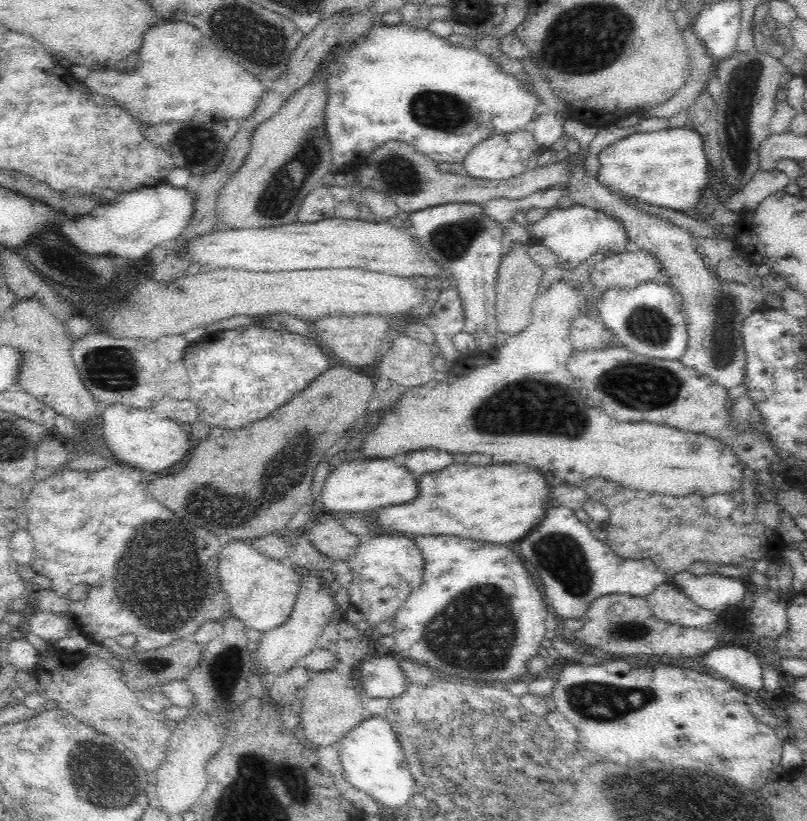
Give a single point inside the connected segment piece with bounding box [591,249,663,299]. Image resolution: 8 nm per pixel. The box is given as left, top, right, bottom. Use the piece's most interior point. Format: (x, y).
(626, 269)

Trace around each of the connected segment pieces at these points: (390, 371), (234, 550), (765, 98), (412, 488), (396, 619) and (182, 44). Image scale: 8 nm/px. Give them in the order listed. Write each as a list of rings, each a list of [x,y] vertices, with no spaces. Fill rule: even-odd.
[[[399,332],[390,336],[392,346],[381,358],[379,372],[405,387],[417,387],[438,378],[433,367],[435,349]]]
[[[233,541],[220,550],[218,578],[230,607],[229,614],[242,621],[244,626],[264,632],[288,620],[296,602],[303,573],[279,561],[262,556],[249,542]]]
[[[753,48],[749,52],[734,52],[729,58],[716,62],[715,74],[718,77],[722,95],[717,103],[717,133],[719,136],[719,145],[721,148],[721,159],[723,169],[723,186],[742,190],[750,180],[760,171],[759,152],[758,149],[764,139],[771,134],[768,131],[768,124],[772,114],[775,112],[776,91],[780,86],[786,86],[789,78],[788,70],[782,66],[779,55],[768,56],[762,52],[756,52]]]
[[[370,458],[364,462],[352,460],[338,464],[334,470],[330,470],[330,474],[327,474],[321,492],[320,511],[333,515],[365,515],[365,512],[376,508],[382,509],[384,506],[410,502],[416,498],[416,494],[418,489],[414,476],[398,459]]]
[[[414,536],[413,542],[420,548],[424,560],[424,572],[421,586],[408,596],[408,599],[403,602],[403,605],[392,618],[395,628],[392,634],[395,638],[392,650],[398,652],[406,660],[416,660],[418,664],[430,666],[432,670],[441,675],[450,674],[450,676],[462,676],[462,678],[474,678],[474,680],[486,680],[486,682],[514,680],[514,678],[520,678],[520,676],[529,676],[530,674],[526,674],[526,672],[529,672],[526,668],[526,662],[537,656],[540,642],[542,642],[544,633],[547,631],[545,622],[550,608],[545,603],[543,594],[540,594],[538,586],[534,584],[532,576],[526,572],[522,560],[510,548],[504,548],[504,545],[478,542],[478,540],[474,541],[470,538],[458,538],[458,536]]]
[[[162,21],[144,34],[144,44],[140,48],[139,63],[132,74],[116,70],[91,70],[82,83],[90,94],[108,98],[112,103],[130,113],[135,120],[160,124],[182,119],[196,119],[202,122],[217,122],[222,119],[237,121],[247,119],[260,106],[260,100],[268,92],[268,87],[252,74],[248,74],[240,64],[232,62],[216,44],[209,40],[190,23]]]

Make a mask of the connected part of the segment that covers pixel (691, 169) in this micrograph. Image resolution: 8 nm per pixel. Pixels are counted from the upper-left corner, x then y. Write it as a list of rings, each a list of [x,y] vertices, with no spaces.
[[[689,126],[626,136],[606,146],[596,159],[600,163],[596,178],[601,185],[626,200],[672,210],[694,210],[702,195],[702,188],[706,188],[711,178],[704,157],[702,137]]]

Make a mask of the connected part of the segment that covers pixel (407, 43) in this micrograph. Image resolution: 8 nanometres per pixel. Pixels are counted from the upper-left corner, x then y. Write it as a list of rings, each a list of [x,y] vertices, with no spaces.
[[[396,21],[395,24],[386,25],[384,22],[376,24],[362,40],[358,40],[350,50],[342,50],[334,62],[326,68],[325,85],[328,86],[328,106],[325,108],[325,125],[327,137],[330,141],[333,154],[333,171],[348,174],[355,172],[360,165],[374,150],[388,140],[400,140],[411,144],[419,153],[426,153],[436,163],[448,162],[450,164],[462,163],[470,150],[474,149],[483,140],[492,135],[505,135],[516,131],[521,131],[530,127],[532,121],[540,113],[540,104],[542,100],[538,98],[533,89],[528,88],[516,76],[507,74],[500,65],[496,64],[496,59],[488,54],[481,54],[477,48],[472,48],[472,44],[465,43],[466,48],[452,46],[448,40],[442,36],[436,36],[428,28],[416,28],[408,26],[405,22]]]

